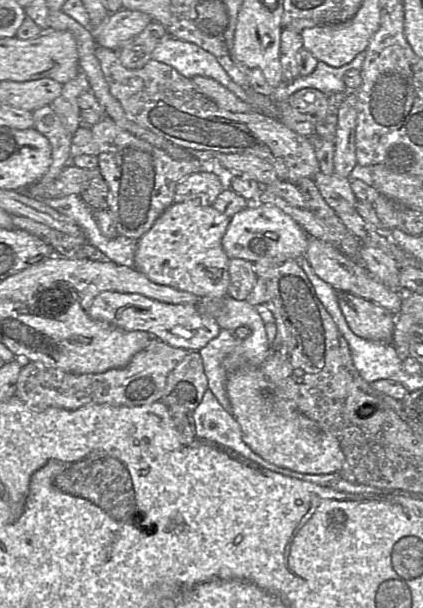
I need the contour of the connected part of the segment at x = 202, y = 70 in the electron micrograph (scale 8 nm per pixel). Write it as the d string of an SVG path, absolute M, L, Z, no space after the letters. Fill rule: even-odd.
M168 35L155 47L151 60L171 66L188 79L195 76L212 78L231 90L241 100L248 103L250 99L250 96L232 81L214 55L193 43Z

